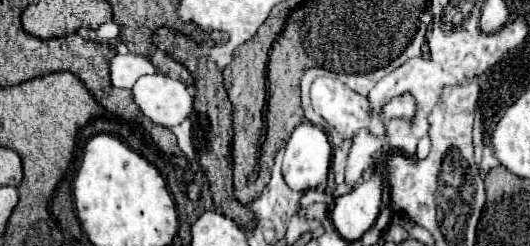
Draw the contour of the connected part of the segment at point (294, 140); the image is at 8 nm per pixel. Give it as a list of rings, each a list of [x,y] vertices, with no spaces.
[[[306,121],[306,123],[298,125],[292,131],[292,135],[290,135],[288,143],[286,143],[284,165],[282,165],[284,181],[294,191],[306,191],[306,189],[314,189],[318,185],[324,185],[326,179],[328,179],[330,161],[332,161],[332,145],[330,145],[328,133]]]

